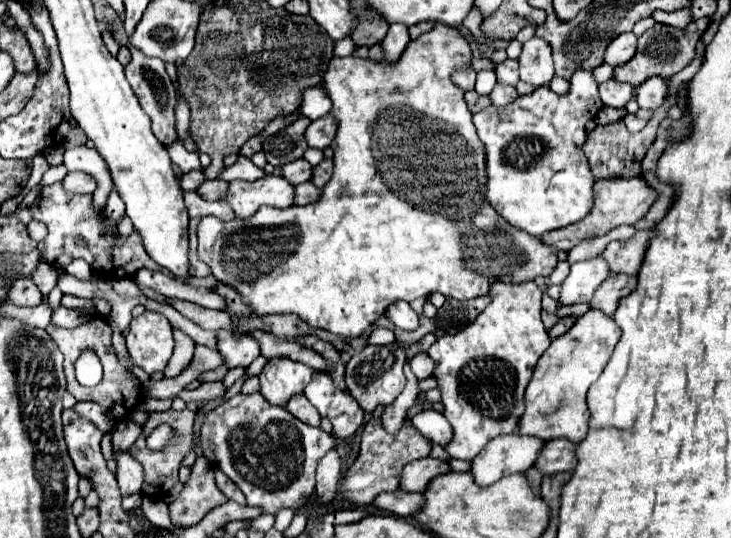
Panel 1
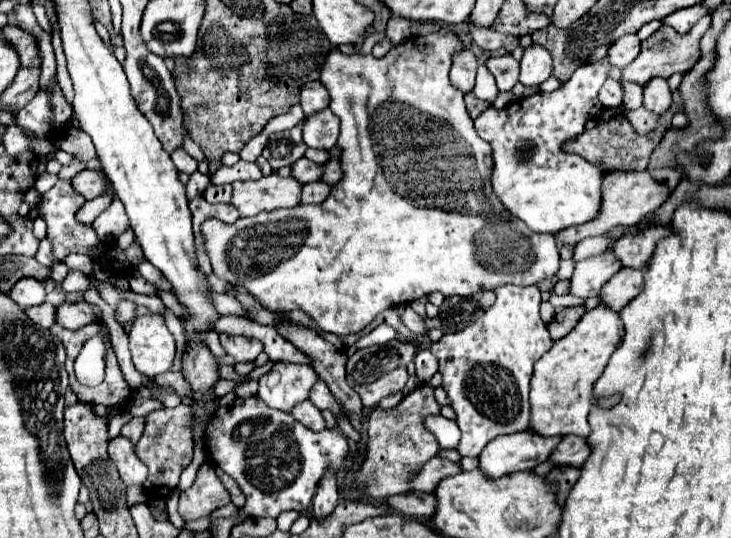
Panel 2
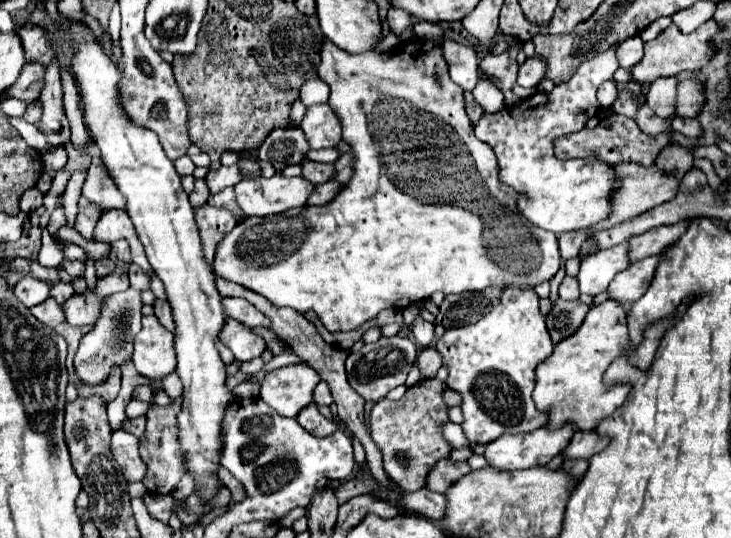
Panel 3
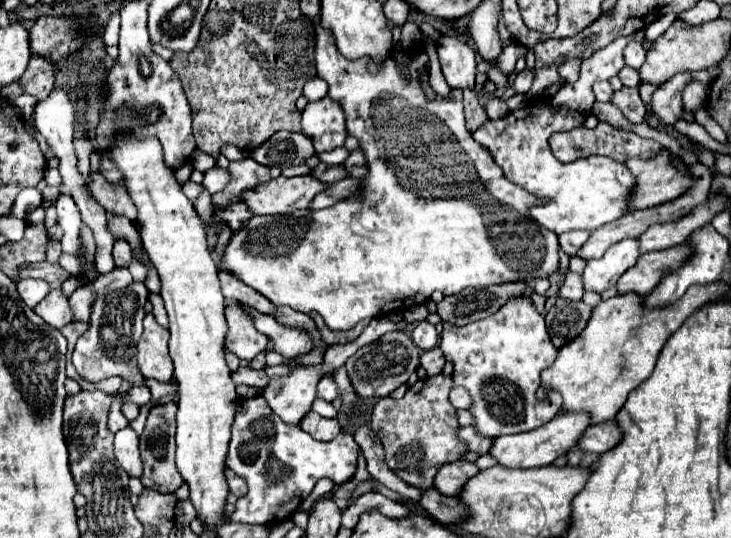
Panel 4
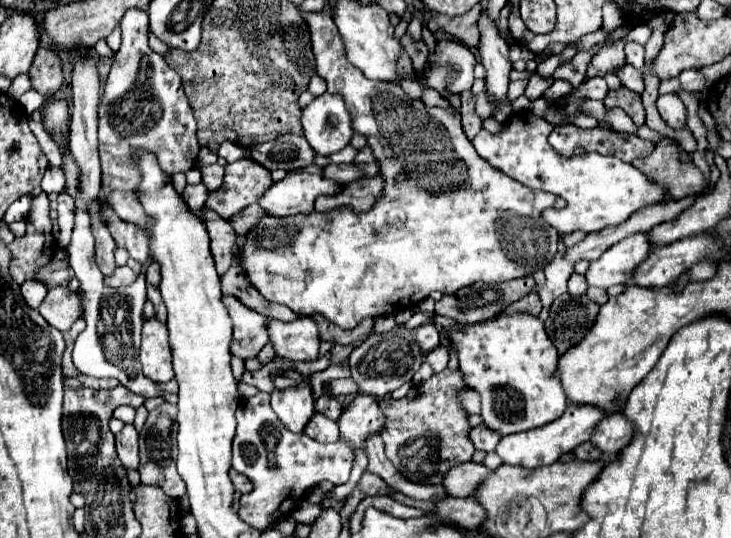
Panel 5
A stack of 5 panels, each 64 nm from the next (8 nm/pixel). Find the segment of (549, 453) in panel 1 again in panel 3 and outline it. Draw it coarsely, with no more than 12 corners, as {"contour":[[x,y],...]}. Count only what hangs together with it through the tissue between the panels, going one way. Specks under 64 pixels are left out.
{"contour":[[596,430],[576,432],[566,458],[592,458],[608,446]]}

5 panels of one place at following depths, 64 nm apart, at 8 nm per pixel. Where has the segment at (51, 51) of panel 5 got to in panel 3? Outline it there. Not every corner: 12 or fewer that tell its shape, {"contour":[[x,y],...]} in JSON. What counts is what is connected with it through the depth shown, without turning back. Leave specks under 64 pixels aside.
{"contour":[[28,62],[14,86],[12,98],[34,102],[44,88],[46,66]]}

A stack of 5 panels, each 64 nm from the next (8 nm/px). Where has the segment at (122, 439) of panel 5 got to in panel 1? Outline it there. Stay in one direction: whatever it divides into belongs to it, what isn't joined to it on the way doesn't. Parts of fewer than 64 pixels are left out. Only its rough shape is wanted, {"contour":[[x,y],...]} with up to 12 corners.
{"contour":[[112,452],[122,494],[138,492],[142,464],[128,452]]}

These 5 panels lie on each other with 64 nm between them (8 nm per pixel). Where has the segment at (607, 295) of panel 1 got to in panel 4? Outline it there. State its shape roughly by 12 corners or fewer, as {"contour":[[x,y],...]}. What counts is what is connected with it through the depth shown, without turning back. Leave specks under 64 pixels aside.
{"contour":[[690,240],[646,252],[618,280],[620,294],[648,296],[690,256]]}

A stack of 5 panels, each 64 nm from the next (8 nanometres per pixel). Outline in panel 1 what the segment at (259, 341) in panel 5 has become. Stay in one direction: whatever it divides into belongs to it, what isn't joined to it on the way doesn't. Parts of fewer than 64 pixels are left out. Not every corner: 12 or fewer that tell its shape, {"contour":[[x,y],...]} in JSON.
{"contour":[[218,332],[218,350],[228,368],[250,366],[260,356],[256,338]]}

